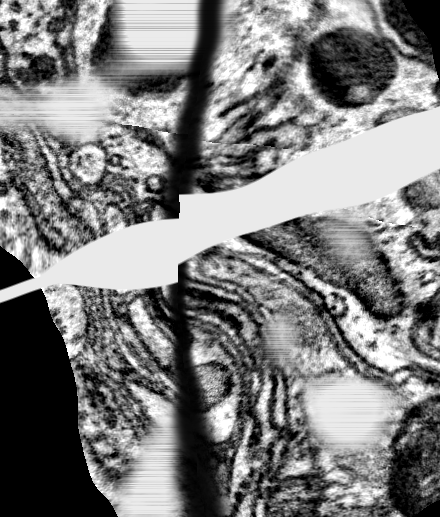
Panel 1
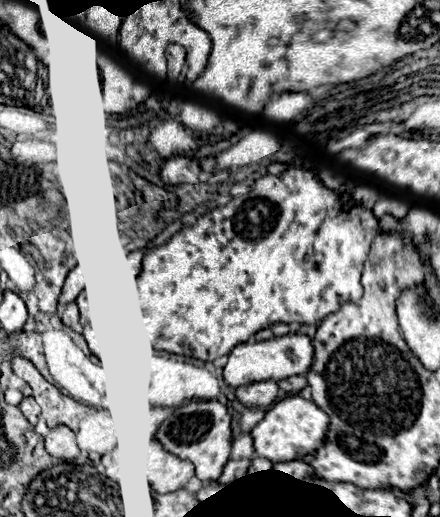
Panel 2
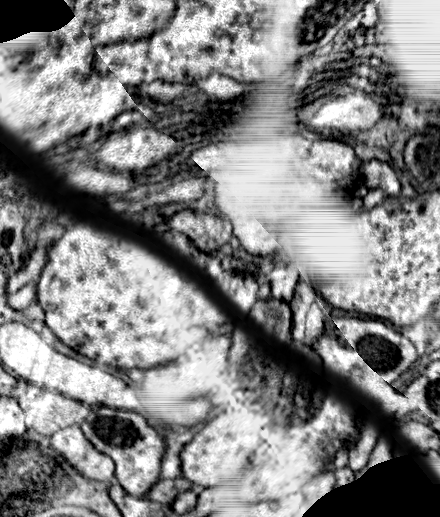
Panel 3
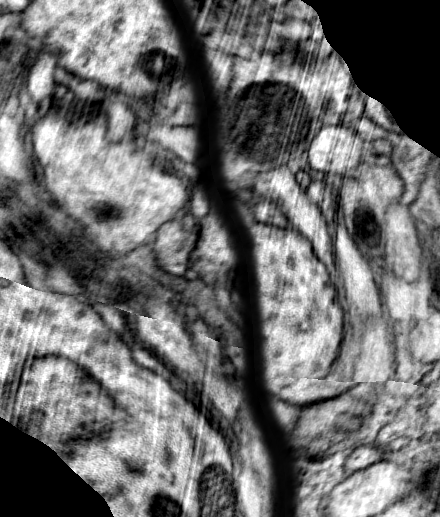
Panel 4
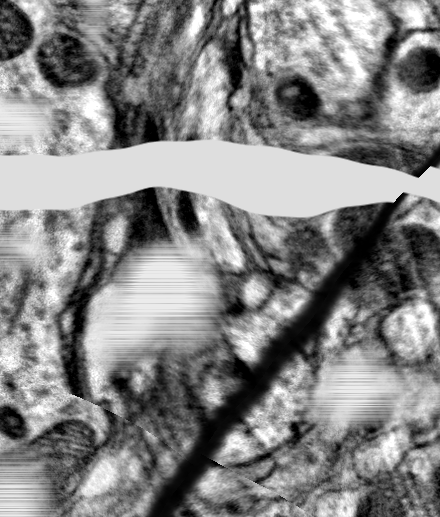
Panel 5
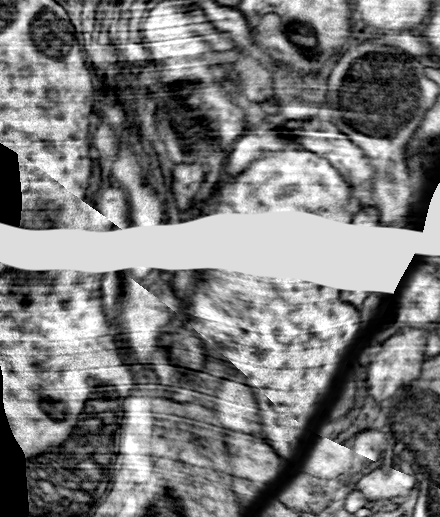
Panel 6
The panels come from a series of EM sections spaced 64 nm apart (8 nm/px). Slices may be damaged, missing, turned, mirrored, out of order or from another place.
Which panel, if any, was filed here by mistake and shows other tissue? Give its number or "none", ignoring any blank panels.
1

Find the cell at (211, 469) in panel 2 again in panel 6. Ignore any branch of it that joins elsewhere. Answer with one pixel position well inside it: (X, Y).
(413, 298)

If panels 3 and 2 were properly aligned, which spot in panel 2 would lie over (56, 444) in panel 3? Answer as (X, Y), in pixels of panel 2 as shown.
(112, 465)

